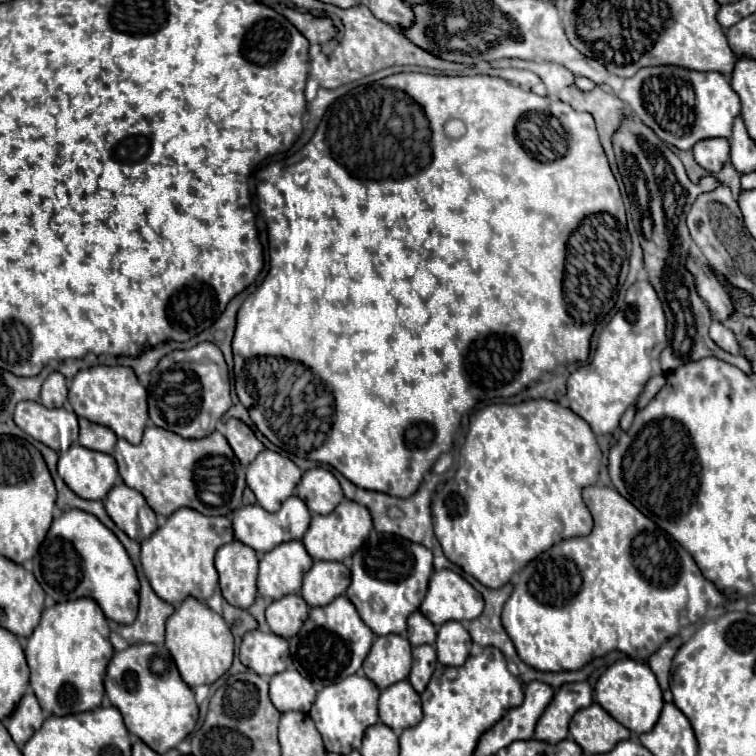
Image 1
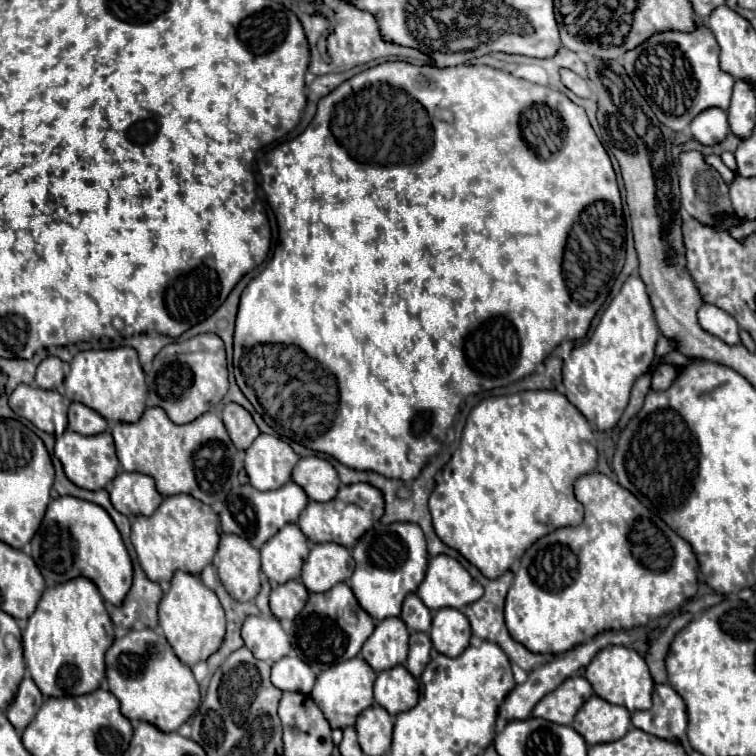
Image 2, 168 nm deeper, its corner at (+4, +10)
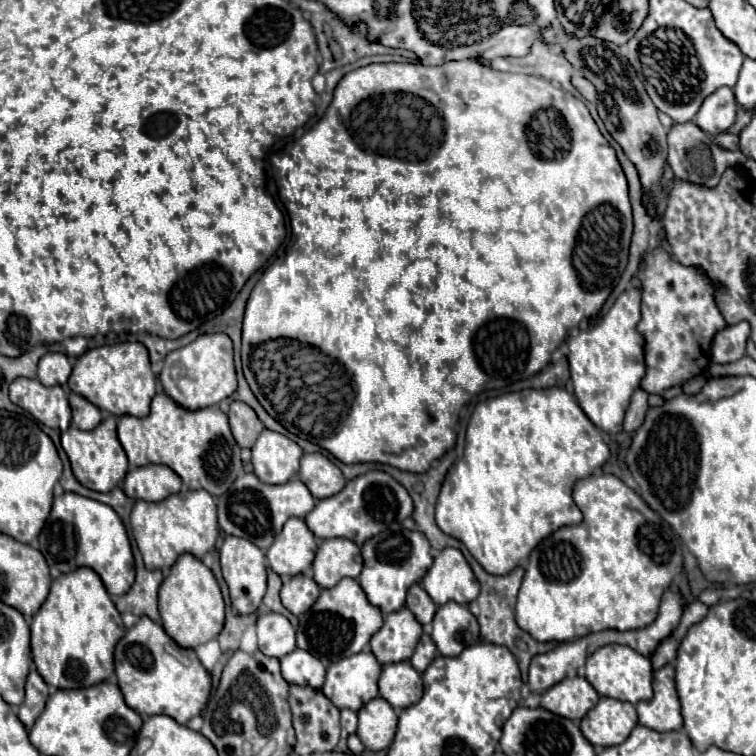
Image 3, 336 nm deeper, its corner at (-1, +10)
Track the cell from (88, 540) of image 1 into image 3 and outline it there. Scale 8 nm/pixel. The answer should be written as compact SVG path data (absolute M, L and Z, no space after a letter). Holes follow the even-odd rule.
M64 493L64 495L56 497L54 503L52 503L52 513L50 513L38 541L40 541L40 551L44 553L46 563L50 567L56 567L60 573L70 573L70 571L76 571L78 567L90 567L100 575L100 579L106 585L106 591L110 595L124 595L132 587L132 581L134 581L134 557L132 557L126 527L122 525L116 511L112 507L100 503L100 501L80 497L78 493Z

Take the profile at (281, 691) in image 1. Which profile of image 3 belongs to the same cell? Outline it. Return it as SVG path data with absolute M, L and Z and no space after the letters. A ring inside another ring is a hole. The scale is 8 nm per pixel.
M296 649L280 659L282 667L282 677L290 685L308 685L314 689L320 689L324 683L324 665L312 657L308 651Z

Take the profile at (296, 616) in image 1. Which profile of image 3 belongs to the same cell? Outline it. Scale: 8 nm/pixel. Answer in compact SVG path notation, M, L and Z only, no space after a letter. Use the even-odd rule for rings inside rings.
M308 575L290 577L284 581L284 585L280 589L282 605L296 617L306 613L318 599L318 595L320 595L320 587Z

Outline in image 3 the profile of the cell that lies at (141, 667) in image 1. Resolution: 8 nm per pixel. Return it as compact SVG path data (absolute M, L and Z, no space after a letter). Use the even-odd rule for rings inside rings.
M140 617L140 621L126 631L126 635L118 641L114 659L116 659L116 677L118 687L124 695L124 701L130 709L140 715L168 715L176 723L186 725L188 719L198 715L207 704L212 692L210 675L196 659L194 651L182 651L190 659L190 663L182 663L178 657L166 651L170 637L166 631L156 625L148 617Z

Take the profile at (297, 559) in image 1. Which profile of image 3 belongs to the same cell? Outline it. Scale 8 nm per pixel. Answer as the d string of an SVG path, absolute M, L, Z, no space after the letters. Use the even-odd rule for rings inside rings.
M292 517L286 521L282 533L266 551L268 563L274 573L282 575L300 575L306 573L312 565L316 553L316 537L306 527L304 519Z

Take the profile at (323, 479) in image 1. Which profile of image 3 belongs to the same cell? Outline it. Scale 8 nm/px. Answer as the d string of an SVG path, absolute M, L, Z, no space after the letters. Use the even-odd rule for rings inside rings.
M304 453L298 477L316 499L332 497L346 485L342 471L322 453Z

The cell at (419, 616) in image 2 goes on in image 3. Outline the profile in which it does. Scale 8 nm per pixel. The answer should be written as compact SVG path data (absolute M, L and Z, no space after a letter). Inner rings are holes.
M416 583L408 589L408 597L406 597L406 607L414 613L414 617L420 621L420 625L426 625L432 621L434 613L436 613L436 605L430 599L430 595Z

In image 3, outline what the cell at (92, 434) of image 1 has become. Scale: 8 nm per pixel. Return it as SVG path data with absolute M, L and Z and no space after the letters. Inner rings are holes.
M70 393L70 407L72 407L72 425L82 431L92 431L102 421L102 411L92 405L82 395Z

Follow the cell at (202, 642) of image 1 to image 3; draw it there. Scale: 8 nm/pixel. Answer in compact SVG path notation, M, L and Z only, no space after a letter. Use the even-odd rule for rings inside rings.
M182 555L158 591L164 631L184 649L196 649L220 635L224 629L224 599L212 571L196 557Z

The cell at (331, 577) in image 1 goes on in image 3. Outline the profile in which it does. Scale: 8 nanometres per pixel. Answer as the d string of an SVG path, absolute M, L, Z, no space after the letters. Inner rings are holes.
M336 537L320 543L316 559L312 563L312 573L314 581L322 589L332 589L344 577L356 579L360 571L362 571L362 555L352 541Z

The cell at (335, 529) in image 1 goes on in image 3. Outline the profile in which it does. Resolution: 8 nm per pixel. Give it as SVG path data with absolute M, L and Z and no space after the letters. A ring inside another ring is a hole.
M368 471L348 481L340 493L316 501L316 507L306 515L306 525L318 539L344 537L354 541L356 545L362 545L376 533L388 529L390 523L404 521L412 513L412 509L412 499L398 481L394 481L388 473Z

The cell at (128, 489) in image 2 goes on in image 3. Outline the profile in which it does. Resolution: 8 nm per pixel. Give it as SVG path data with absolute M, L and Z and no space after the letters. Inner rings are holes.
M146 465L128 471L122 489L130 499L162 501L182 489L182 479L164 465Z

